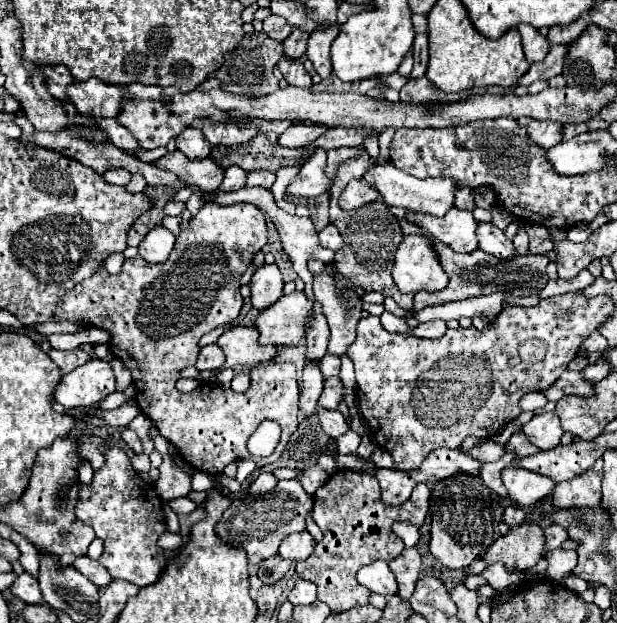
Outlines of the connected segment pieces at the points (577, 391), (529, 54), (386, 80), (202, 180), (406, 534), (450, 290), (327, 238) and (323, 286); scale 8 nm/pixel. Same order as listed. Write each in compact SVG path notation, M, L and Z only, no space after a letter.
M564 371L562 375L560 375L560 379L552 385L552 387L548 387L546 391L544 391L544 395L548 397L548 401L558 401L558 399L562 399L562 397L566 397L566 395L592 395L592 383L590 381L586 381L580 373L574 373L574 371Z
M518 25L518 31L522 35L522 45L524 45L524 55L528 63L542 61L548 55L550 43L546 37L542 37L532 25Z
M390 73L388 77L376 77L376 79L380 79L384 85L388 85L388 87L392 87L392 89L396 89L396 91L400 91L400 89L404 87L404 83L408 81L408 79L404 79L402 75L398 75L398 73Z
M178 149L156 159L154 163L158 169L170 171L178 179L182 179L186 185L196 185L202 191L216 191L224 175L224 171L210 157L200 161L188 161Z
M394 523L392 531L404 541L406 547L416 547L418 539L420 539L420 531L414 525L404 525L404 523Z
M432 239L434 249L440 257L440 263L444 267L444 271L450 277L450 283L446 285L446 289L438 291L438 293L416 293L414 299L414 309L412 311L404 311L400 309L392 299L384 299L384 307L386 311L390 311L396 317L408 319L410 313L418 313L420 309L424 309L426 305L434 305L434 303L448 303L448 301L458 301L458 299L468 299L468 297L478 297L478 295L490 295L494 291L516 291L516 289L544 289L548 283L548 273L546 273L546 265L550 263L548 257L544 255L516 255L510 257L508 261L500 261L498 257L492 257L488 253L484 253L482 249L476 249L472 253L456 253L452 249L448 249L448 245Z
M326 225L318 235L320 235L320 245L322 245L322 247L328 247L328 249L332 249L332 251L342 249L342 245L344 245L338 229L332 227L332 225Z
M334 269L314 277L314 295L330 327L328 353L346 353L356 337L356 323L362 317L362 299L350 289L350 281Z

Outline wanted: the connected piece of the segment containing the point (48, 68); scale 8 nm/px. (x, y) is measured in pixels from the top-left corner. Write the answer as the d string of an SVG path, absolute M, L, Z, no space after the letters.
M40 65L40 69L42 69L44 75L46 75L46 83L48 83L50 93L52 93L56 99L62 99L62 101L64 101L66 89L68 89L68 85L72 85L72 81L74 81L72 73L68 73L68 69L66 69L64 65Z

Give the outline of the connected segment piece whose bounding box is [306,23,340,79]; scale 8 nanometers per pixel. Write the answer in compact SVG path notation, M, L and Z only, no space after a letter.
M332 23L332 25L326 25L324 29L316 29L316 33L310 35L306 55L308 55L308 59L312 61L316 73L322 79L326 79L332 73L330 45L338 37L338 31L340 31L340 25L338 23Z

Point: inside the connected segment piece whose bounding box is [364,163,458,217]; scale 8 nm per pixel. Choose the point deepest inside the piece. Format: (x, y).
(433, 196)

